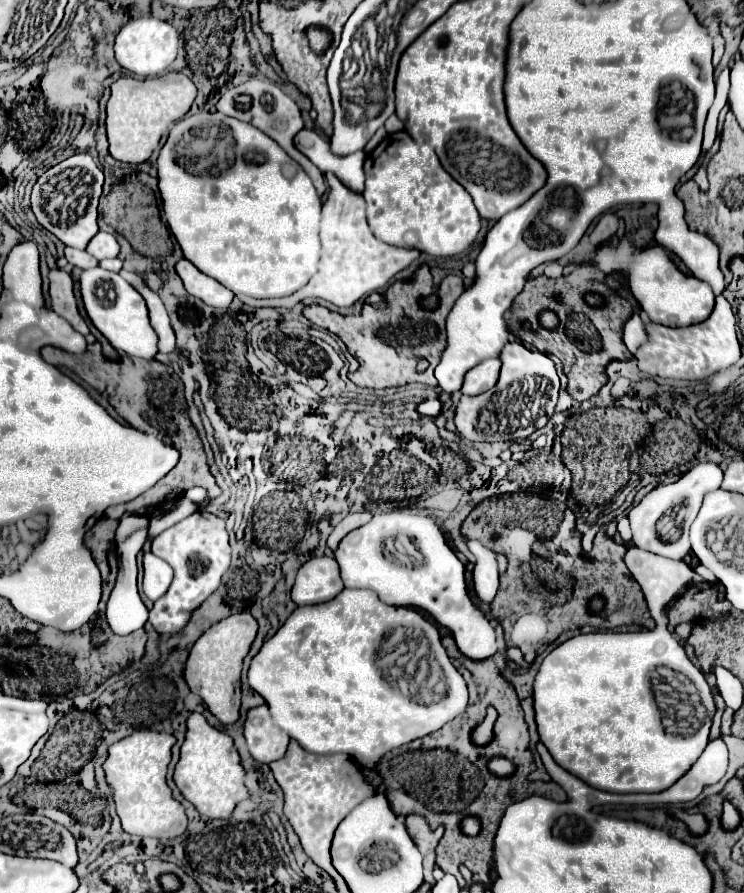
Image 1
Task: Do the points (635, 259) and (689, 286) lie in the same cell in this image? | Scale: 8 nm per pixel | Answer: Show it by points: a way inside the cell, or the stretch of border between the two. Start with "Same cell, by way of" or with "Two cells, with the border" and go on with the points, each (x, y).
Same cell, by way of (663, 276)

